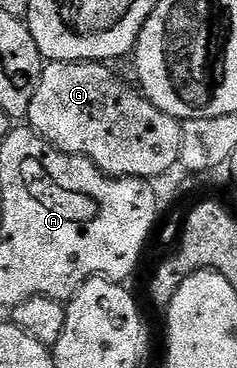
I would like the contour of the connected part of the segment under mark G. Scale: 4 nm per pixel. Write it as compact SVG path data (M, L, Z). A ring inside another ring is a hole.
M47 61L43 66L43 74L37 83L37 91L33 91L33 103L29 103L29 111L25 118L26 124L35 130L41 139L45 139L55 149L59 149L62 153L69 155L77 155L78 157L87 157L94 163L100 171L108 173L110 177L141 177L144 179L152 179L161 175L163 171L168 170L172 165L180 162L181 155L181 139L183 138L183 126L176 117L165 115L165 111L161 111L157 107L153 107L153 103L145 96L134 84L126 85L117 74L114 68L108 67L106 64L98 61Z

